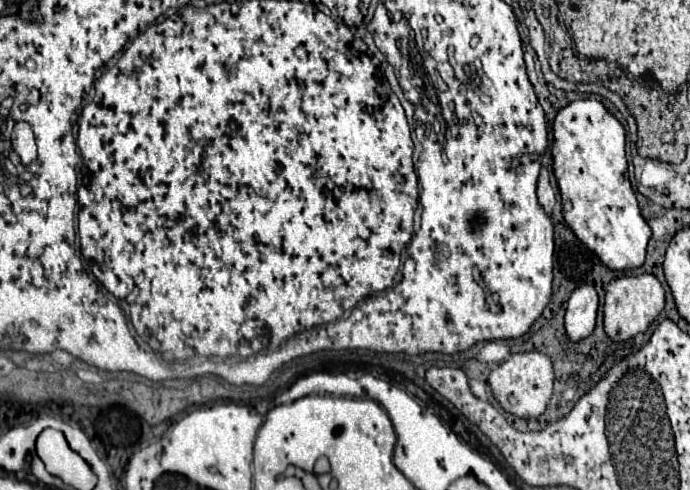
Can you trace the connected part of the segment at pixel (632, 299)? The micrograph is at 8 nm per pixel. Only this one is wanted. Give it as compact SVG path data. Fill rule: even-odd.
M653 274L615 278L611 280L605 292L605 306L603 306L605 332L613 342L625 342L635 334L645 332L649 324L661 314L663 306L665 306L665 290Z

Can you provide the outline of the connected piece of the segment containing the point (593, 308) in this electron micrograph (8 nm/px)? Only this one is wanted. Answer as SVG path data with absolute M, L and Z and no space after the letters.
M589 284L579 286L573 290L571 298L567 300L567 336L569 340L577 342L587 336L591 336L595 328L595 316L597 316L599 298L595 288Z

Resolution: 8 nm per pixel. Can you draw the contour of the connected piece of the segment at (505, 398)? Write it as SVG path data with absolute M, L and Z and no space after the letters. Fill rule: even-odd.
M521 352L513 354L489 374L489 384L495 400L505 412L511 412L519 418L537 418L545 412L551 392L553 392L553 368L551 360L543 352Z

